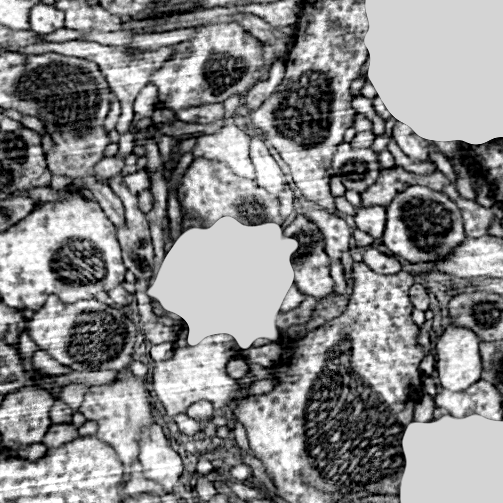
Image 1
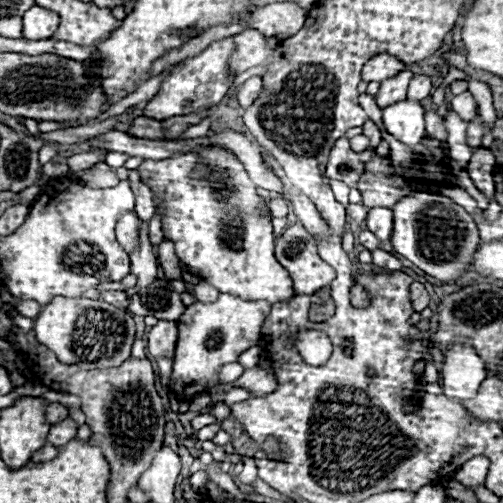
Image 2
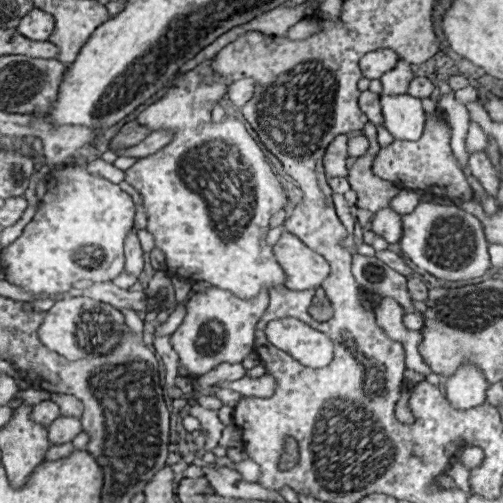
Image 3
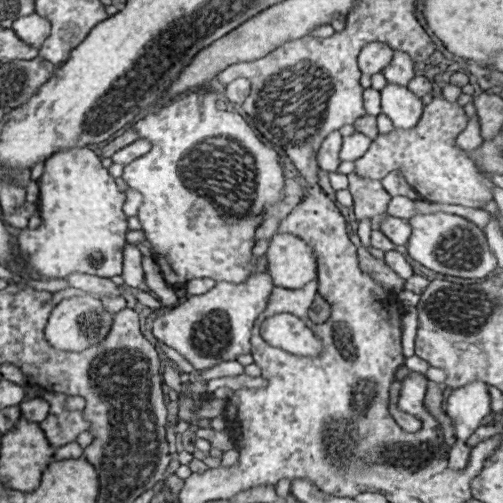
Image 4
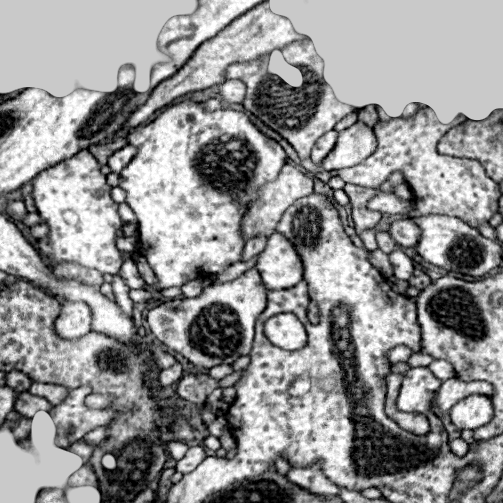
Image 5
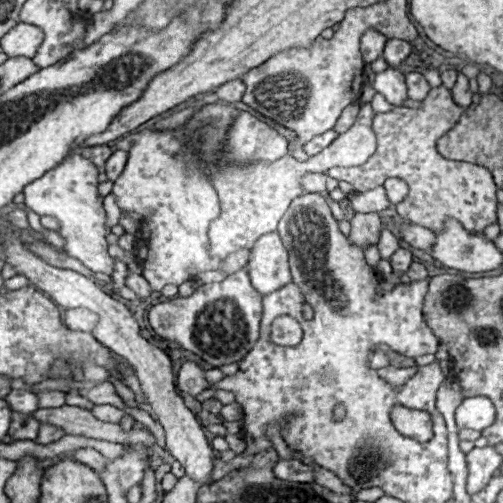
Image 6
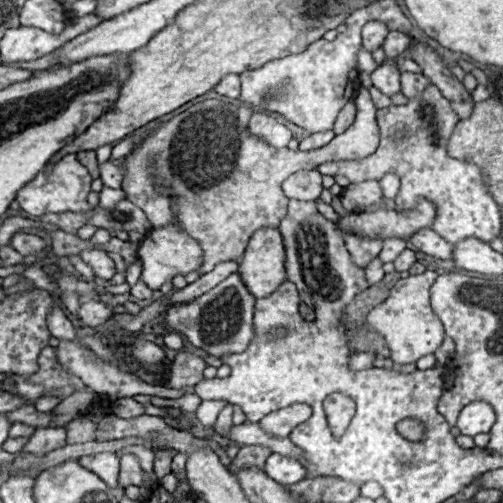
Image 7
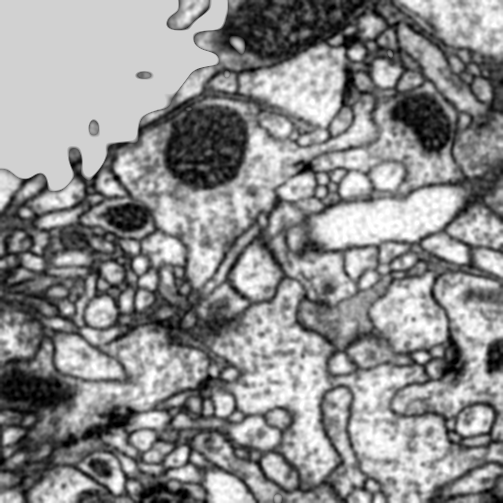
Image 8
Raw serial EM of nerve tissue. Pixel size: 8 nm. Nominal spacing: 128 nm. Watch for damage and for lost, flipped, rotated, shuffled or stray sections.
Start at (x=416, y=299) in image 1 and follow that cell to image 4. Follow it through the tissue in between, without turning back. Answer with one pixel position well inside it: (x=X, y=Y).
(x=418, y=285)

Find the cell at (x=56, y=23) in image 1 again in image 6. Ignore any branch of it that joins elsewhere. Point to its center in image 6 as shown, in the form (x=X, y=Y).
(x=24, y=40)

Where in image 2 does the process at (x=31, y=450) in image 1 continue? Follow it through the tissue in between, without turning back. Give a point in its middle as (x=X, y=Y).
(x=46, y=453)

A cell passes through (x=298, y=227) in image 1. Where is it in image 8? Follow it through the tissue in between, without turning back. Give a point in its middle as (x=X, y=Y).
(x=255, y=275)

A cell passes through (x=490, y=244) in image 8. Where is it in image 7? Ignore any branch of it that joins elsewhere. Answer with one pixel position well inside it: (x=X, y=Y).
(x=413, y=138)

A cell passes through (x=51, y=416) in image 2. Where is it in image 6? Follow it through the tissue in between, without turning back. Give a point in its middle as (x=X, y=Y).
(x=20, y=401)

